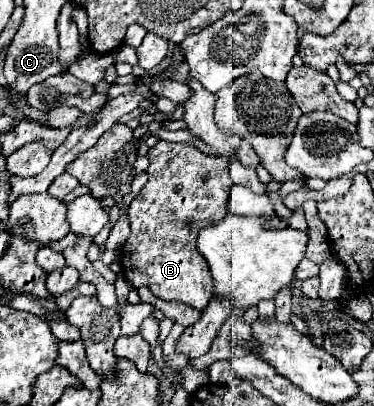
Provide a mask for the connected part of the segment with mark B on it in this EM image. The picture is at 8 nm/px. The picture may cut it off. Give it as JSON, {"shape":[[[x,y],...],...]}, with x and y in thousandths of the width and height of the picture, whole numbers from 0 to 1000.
{"shape":[[[425,347],[393,387],[398,441],[345,505],[350,574],[318,618],[334,687],[361,707],[393,702],[409,727],[441,741],[489,741],[543,766],[564,736],[570,687],[548,633],[527,613],[527,574],[586,549],[607,525],[612,397],[559,387],[516,357],[452,347]]]}

